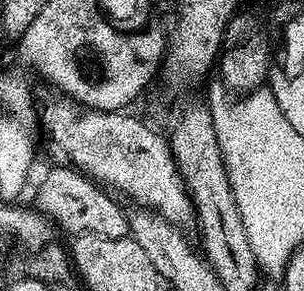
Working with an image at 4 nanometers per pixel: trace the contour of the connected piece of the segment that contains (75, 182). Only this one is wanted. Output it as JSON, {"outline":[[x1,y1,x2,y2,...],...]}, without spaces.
{"outline":[[70,166,56,168,40,184,36,192,35,207,52,220,61,232,83,234,86,236,101,236,102,238,125,239,129,235,128,217,120,204,115,204,113,193,105,190,95,180,75,170]]}

